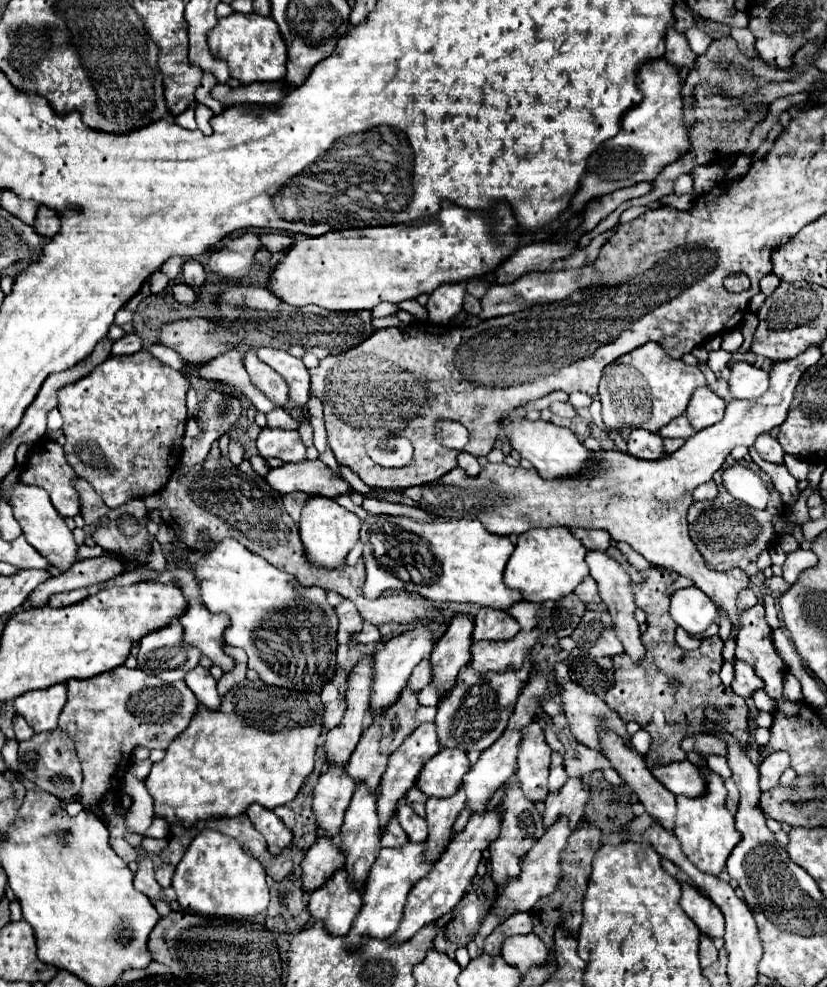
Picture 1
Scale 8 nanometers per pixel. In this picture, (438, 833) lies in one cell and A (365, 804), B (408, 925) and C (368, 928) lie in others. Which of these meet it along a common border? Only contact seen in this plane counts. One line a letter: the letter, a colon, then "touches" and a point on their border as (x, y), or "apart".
A: apart
B: touches (444, 847)
C: touches (428, 851)

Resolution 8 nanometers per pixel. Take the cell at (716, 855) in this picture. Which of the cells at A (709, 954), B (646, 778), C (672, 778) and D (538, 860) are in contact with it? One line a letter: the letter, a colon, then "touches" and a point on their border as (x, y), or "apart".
A: apart
B: touches (676, 813)
C: touches (704, 783)
D: apart

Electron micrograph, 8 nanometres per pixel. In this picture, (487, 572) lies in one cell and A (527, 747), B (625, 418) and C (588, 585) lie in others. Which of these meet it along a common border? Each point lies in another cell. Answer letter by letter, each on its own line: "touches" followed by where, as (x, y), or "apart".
A: apart
B: apart
C: apart

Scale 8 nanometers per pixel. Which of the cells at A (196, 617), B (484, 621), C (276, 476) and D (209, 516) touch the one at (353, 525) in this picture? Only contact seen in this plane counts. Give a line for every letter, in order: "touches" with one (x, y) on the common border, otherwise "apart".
A: apart
B: apart
C: touches (324, 496)
D: touches (308, 559)

